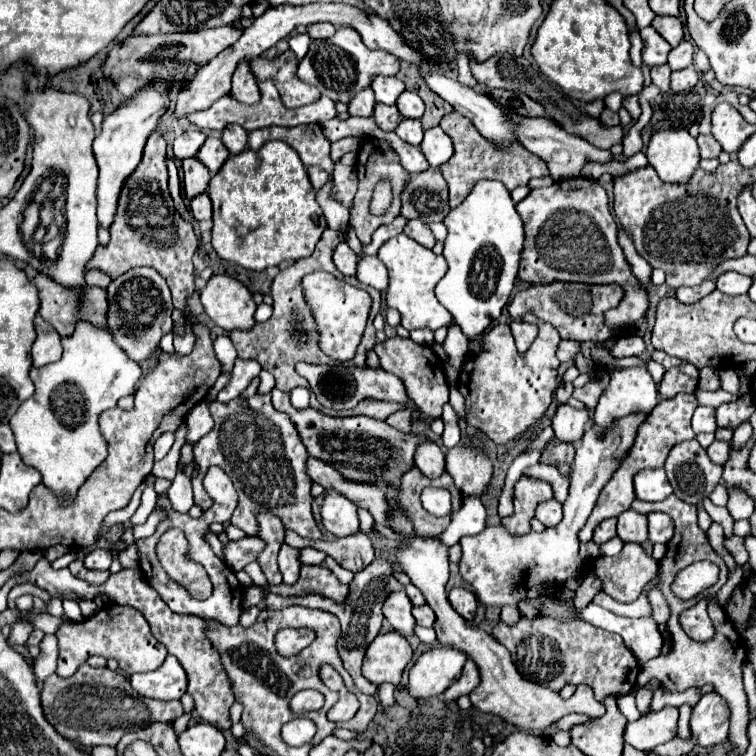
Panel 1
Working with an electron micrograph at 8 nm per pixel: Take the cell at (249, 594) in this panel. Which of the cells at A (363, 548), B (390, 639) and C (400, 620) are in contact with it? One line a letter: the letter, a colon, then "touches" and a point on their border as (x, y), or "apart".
A: touches (365, 566)
B: touches (362, 663)
C: touches (385, 600)

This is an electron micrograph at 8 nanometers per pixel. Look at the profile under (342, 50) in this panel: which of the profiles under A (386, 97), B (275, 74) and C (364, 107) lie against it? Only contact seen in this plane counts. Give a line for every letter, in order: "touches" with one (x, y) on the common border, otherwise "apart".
A: touches (381, 75)
B: touches (304, 81)
C: touches (358, 92)

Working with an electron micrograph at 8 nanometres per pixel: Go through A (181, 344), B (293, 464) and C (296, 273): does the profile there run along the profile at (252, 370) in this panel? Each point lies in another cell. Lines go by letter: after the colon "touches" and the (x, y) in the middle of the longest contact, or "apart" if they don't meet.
A: apart
B: touches (227, 401)
C: touches (252, 359)

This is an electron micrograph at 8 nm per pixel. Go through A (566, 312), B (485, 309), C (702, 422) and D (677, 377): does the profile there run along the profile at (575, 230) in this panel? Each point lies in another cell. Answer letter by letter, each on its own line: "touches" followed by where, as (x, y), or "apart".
A: touches (596, 284)
B: touches (523, 238)
C: apart
D: apart

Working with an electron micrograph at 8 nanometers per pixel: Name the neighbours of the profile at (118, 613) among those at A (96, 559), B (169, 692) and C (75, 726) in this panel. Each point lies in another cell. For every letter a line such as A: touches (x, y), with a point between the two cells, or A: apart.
A: apart
B: touches (151, 670)
C: touches (70, 675)

